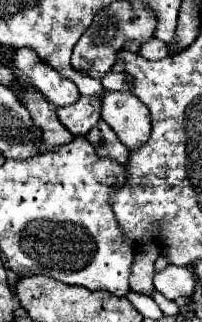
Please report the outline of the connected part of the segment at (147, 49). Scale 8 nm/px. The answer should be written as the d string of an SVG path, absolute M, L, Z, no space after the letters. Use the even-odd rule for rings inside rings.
M151 39L151 41L147 41L145 45L141 45L141 55L145 57L145 59L151 59L151 61L155 61L155 59L165 59L167 55L169 55L169 47L165 45L165 43L161 43L159 39Z

